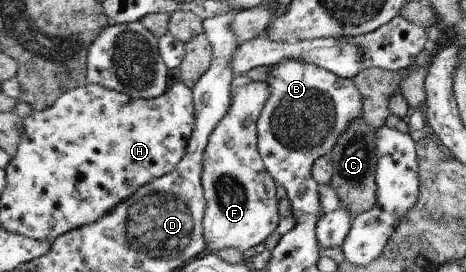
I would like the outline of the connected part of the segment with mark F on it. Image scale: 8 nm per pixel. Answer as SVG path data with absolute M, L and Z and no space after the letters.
M247 74L235 76L231 83L231 107L215 127L207 143L201 173L204 197L207 201L203 217L203 236L208 243L208 249L212 252L216 253L224 248L236 248L246 253L247 250L252 250L254 245L262 243L268 235L274 233L276 227L279 227L278 221L281 219L278 217L275 179L263 163L258 146L258 121L268 99L270 99L270 85L266 81L250 79Z

